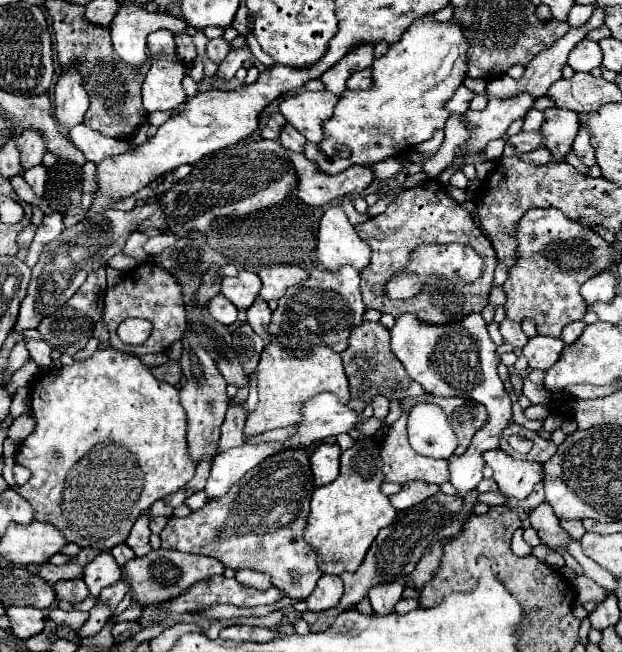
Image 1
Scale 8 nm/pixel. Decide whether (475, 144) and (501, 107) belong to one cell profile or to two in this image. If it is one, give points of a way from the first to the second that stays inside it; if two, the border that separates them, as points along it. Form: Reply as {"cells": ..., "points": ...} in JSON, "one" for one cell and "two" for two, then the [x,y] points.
{"cells":"one","points":[[481,137]]}

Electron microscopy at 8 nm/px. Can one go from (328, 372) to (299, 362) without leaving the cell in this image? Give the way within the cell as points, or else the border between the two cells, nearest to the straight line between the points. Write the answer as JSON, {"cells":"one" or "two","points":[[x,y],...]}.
{"cells":"one","points":[[314,369]]}

